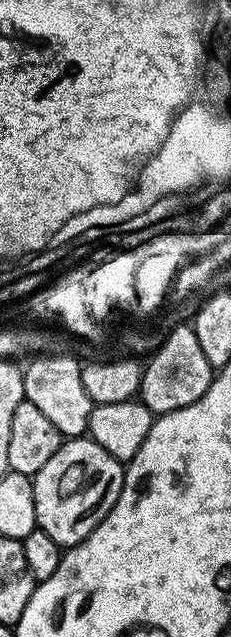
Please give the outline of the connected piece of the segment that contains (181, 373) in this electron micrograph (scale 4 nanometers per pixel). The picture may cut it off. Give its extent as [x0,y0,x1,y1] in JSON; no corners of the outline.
[139,325,213,416]

